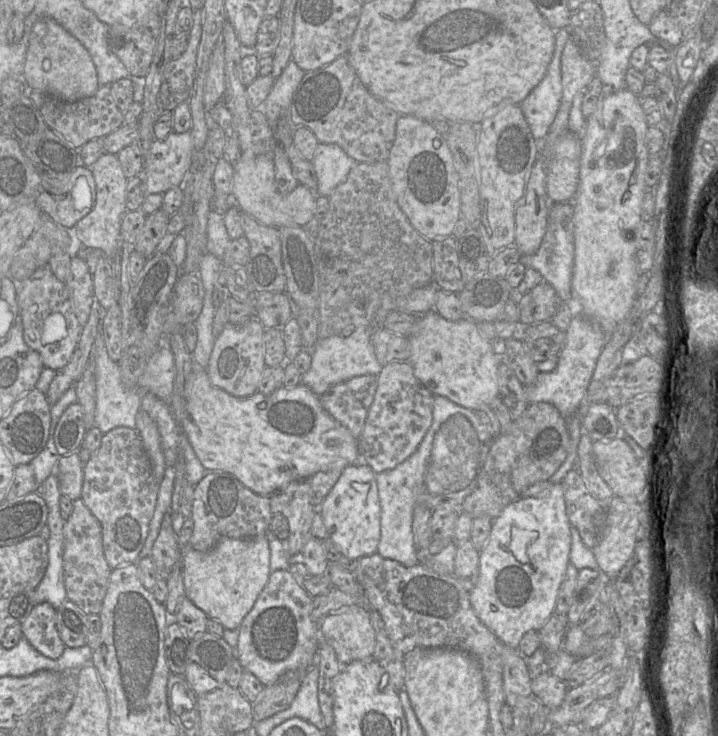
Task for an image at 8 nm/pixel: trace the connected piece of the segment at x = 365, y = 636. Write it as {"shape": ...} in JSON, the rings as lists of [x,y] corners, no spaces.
{"shape":[[[367,605],[345,606],[326,615],[319,625],[319,634],[322,641],[327,642],[334,649],[342,666],[356,660],[372,659],[376,638]]]}

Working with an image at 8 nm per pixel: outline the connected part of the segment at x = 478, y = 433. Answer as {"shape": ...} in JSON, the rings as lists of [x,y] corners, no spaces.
{"shape":[[[434,395],[433,397],[433,408],[432,408],[432,424],[427,430],[424,438],[422,439],[417,450],[405,461],[398,464],[396,467],[390,470],[386,470],[376,474],[376,482],[378,487],[378,495],[381,506],[381,518],[380,518],[380,529],[381,529],[381,537],[380,542],[378,544],[377,553],[382,557],[396,560],[406,567],[414,566],[418,563],[416,548],[414,545],[414,538],[412,534],[412,522],[413,522],[413,510],[417,505],[424,505],[434,511],[440,507],[459,507],[462,505],[464,499],[473,492],[477,485],[478,477],[481,469],[485,463],[486,457],[488,455],[489,449],[493,443],[492,435],[487,431],[486,427],[480,422],[477,417],[475,411],[459,406],[449,400],[448,398],[440,395]]]}

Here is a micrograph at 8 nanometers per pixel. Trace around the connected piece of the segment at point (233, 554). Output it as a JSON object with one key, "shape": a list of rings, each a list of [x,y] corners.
{"shape":[[[267,535],[241,539],[224,537],[208,551],[198,551],[191,546],[181,547],[181,561],[186,597],[209,618],[218,621],[224,629],[239,629],[244,617],[253,608],[271,574],[270,545]]]}

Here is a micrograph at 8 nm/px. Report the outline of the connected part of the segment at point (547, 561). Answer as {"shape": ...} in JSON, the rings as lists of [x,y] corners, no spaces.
{"shape":[[[561,483],[553,484],[545,496],[518,498],[493,520],[489,538],[480,550],[479,574],[469,597],[476,616],[503,644],[518,649],[523,635],[539,631],[554,613],[560,585],[570,563],[570,527]]]}

